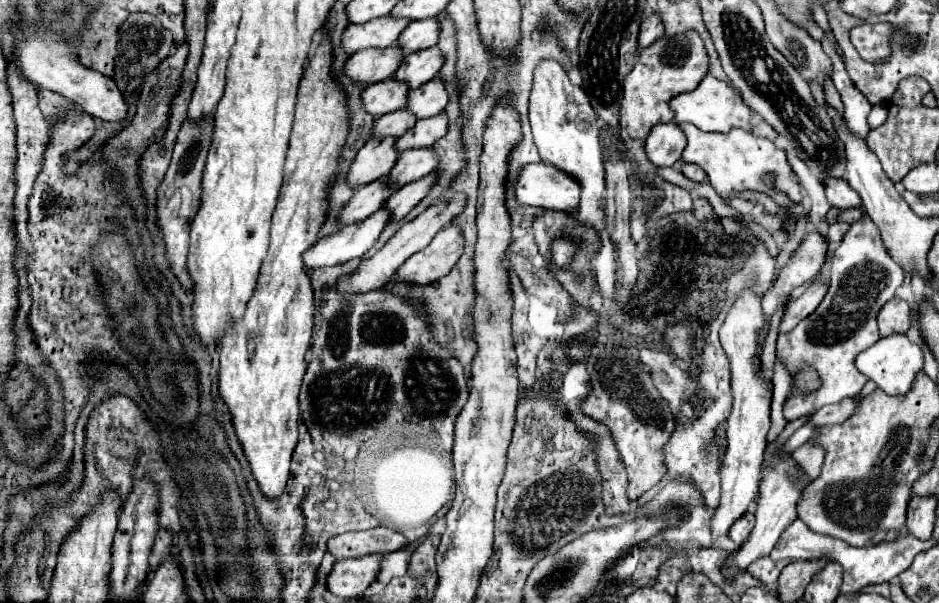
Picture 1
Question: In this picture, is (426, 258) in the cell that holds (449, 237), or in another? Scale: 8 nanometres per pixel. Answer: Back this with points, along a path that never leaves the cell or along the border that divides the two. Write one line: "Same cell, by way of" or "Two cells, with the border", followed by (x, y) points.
Same cell, by way of (440, 252)

